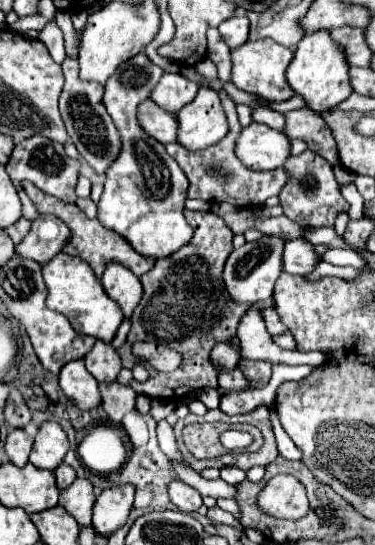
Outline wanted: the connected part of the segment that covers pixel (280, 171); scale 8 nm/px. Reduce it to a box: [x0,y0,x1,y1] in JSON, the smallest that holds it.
[166,100,288,204]

